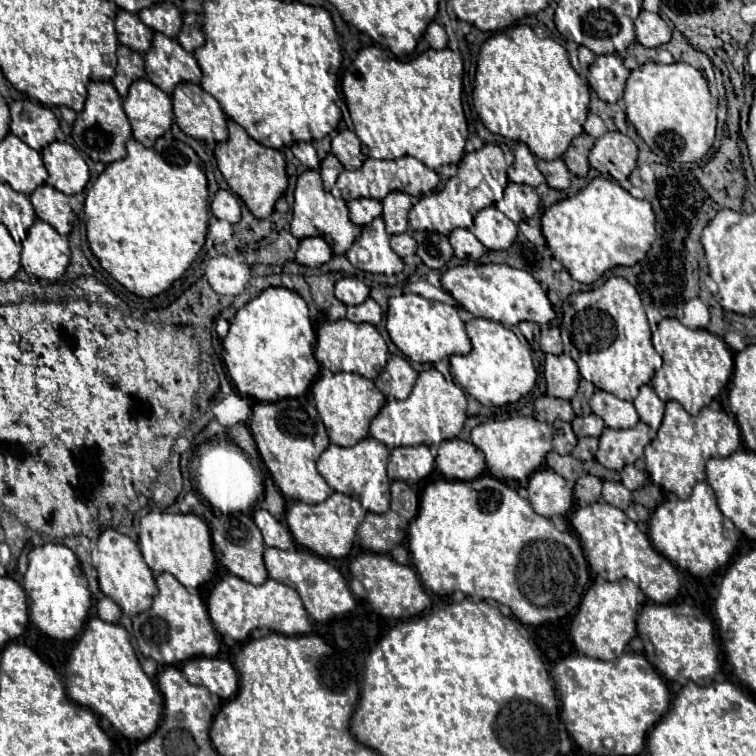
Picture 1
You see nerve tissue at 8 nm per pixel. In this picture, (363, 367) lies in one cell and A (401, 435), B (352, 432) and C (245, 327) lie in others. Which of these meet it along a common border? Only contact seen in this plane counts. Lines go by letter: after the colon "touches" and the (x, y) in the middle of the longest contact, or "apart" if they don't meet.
A: apart
B: touches (349, 371)
C: touches (313, 348)

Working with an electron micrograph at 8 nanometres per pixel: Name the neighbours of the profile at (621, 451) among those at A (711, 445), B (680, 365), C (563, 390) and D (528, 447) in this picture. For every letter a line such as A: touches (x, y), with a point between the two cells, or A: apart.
A: touches (646, 445)
B: apart
C: apart
D: apart

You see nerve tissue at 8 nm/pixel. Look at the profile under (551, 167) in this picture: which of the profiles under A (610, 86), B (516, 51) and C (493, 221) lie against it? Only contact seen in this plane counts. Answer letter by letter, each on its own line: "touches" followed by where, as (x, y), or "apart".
A: apart
B: touches (549, 160)
C: apart

